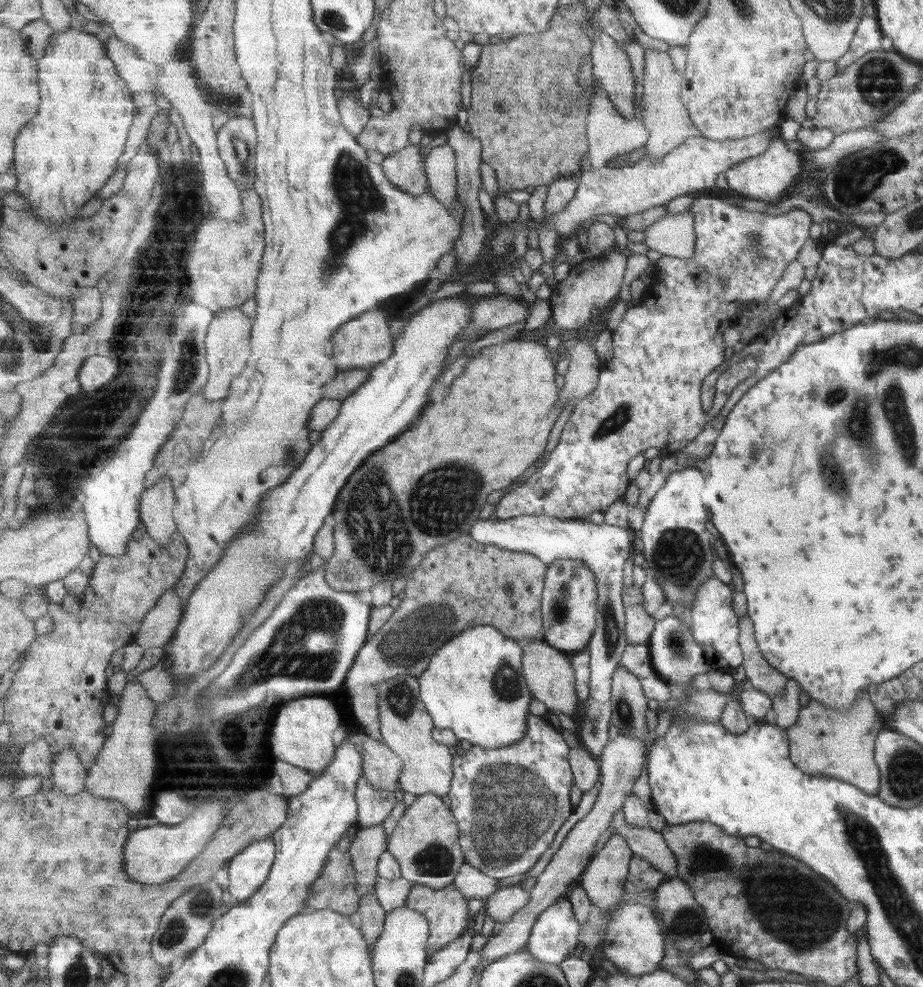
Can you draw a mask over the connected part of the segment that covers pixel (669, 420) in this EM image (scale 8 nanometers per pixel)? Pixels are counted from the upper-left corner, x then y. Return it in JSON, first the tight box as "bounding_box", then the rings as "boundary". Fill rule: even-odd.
{"bounding_box":[496,197,812,520],"boundary":[[[697,197],[693,199],[689,206],[693,213],[693,231],[695,235],[693,258],[675,258],[674,256],[662,255],[655,262],[655,273],[648,290],[640,304],[626,309],[619,325],[611,331],[612,352],[613,356],[609,362],[605,362],[600,374],[600,383],[595,391],[587,398],[577,402],[577,405],[572,411],[570,419],[564,426],[564,431],[560,436],[560,441],[556,448],[550,454],[548,461],[536,473],[531,475],[520,487],[507,493],[496,505],[496,516],[501,520],[507,520],[523,515],[549,515],[558,519],[584,519],[588,520],[593,512],[605,513],[606,510],[617,500],[625,496],[627,488],[630,486],[629,478],[627,478],[627,466],[631,460],[637,459],[637,455],[641,455],[648,448],[656,448],[660,453],[681,452],[685,446],[696,439],[701,433],[707,421],[720,411],[723,406],[713,404],[713,408],[709,412],[703,412],[699,406],[699,384],[701,380],[723,362],[723,330],[731,326],[731,320],[742,314],[742,310],[752,304],[752,302],[763,302],[767,300],[771,288],[777,284],[781,278],[781,273],[791,260],[795,260],[801,245],[809,238],[808,229],[812,221],[807,212],[792,208],[788,212],[777,215],[766,214],[764,212],[748,212],[740,207],[737,207],[731,201],[725,199],[717,199],[716,197]]]}

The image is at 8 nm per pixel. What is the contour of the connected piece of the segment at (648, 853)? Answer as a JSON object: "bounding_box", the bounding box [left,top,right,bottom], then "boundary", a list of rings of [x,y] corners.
{"bounding_box":[608,810,680,878],"boundary":[[[618,810],[612,820],[608,835],[610,834],[624,836],[635,855],[648,860],[668,878],[680,878],[676,856],[668,847],[662,831],[655,832],[649,826],[633,826],[626,821],[624,811]]]}

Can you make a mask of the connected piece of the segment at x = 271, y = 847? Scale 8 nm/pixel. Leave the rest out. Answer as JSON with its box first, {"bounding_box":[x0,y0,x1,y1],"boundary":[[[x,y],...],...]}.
{"bounding_box":[228,837,276,903],"boundary":[[[272,837],[252,842],[230,860],[228,890],[235,903],[251,899],[268,882],[276,862],[276,844]]]}

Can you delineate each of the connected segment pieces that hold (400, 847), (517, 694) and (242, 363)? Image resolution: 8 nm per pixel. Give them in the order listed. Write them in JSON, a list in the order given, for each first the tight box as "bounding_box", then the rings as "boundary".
[{"bounding_box":[388,793,466,889],"boundary":[[[433,793],[418,796],[405,811],[392,832],[388,851],[402,868],[402,876],[434,889],[449,886],[466,862],[460,843],[461,830],[448,800]]]},{"bounding_box":[418,626,532,748],"boundary":[[[477,626],[456,634],[433,656],[428,670],[418,677],[421,700],[433,717],[436,728],[451,729],[460,740],[483,748],[505,748],[528,734],[528,715],[532,696],[524,673],[523,647],[494,626]]]},{"bounding_box":[204,307,253,400],"boundary":[[[242,307],[219,310],[209,325],[207,336],[208,363],[210,377],[204,386],[204,395],[207,400],[225,399],[229,394],[231,383],[235,377],[245,373],[252,355],[252,328],[253,320],[244,313]]]}]

